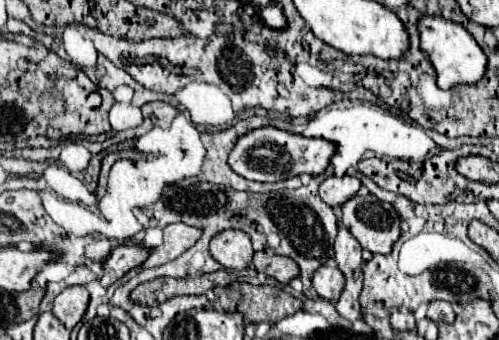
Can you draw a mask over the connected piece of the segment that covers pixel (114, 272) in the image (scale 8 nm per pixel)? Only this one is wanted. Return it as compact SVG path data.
M121 244L117 248L111 250L111 254L107 256L107 260L103 262L103 276L99 278L101 286L107 288L111 286L115 280L119 280L123 274L127 274L131 268L137 268L145 262L149 254L143 250L141 244Z

